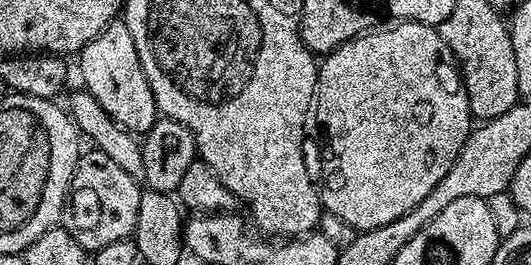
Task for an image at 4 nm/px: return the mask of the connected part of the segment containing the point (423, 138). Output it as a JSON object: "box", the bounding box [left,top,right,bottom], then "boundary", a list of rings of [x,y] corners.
{"box":[316,22,472,233],"boundary":[[[395,22],[393,25],[386,25],[361,35],[359,39],[350,39],[339,45],[335,51],[329,52],[321,60],[318,69],[316,119],[317,115],[323,129],[326,130],[326,147],[330,150],[330,160],[326,163],[326,171],[330,176],[326,179],[326,188],[323,186],[320,191],[322,206],[333,218],[344,221],[358,233],[371,231],[377,227],[387,227],[392,221],[404,217],[413,207],[420,205],[428,197],[428,193],[432,193],[432,189],[436,189],[436,185],[440,185],[442,178],[452,169],[472,130],[468,93],[462,84],[462,72],[458,69],[458,62],[455,61],[452,49],[448,49],[437,27],[429,27],[427,23]]]}

